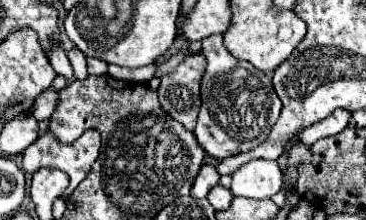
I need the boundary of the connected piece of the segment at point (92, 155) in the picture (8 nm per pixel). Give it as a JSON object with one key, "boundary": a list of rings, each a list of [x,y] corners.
{"boundary":[[[49,130],[47,132],[43,132],[25,152],[23,152],[23,170],[25,172],[37,172],[39,168],[43,168],[43,166],[55,166],[55,168],[59,168],[59,170],[63,170],[63,172],[67,172],[69,176],[71,176],[71,183],[64,191],[63,197],[68,198],[75,188],[77,188],[77,184],[89,174],[89,170],[91,170],[91,164],[97,160],[97,156],[99,156],[99,146],[101,146],[101,136],[99,136],[99,132],[97,130],[87,130],[83,136],[79,136],[75,142],[71,142],[71,144],[61,144]]]}

